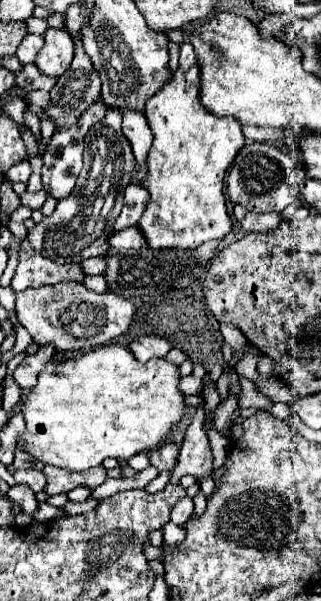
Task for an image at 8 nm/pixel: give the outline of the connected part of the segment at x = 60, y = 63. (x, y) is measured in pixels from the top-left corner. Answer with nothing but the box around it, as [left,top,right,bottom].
[36,29,74,77]

